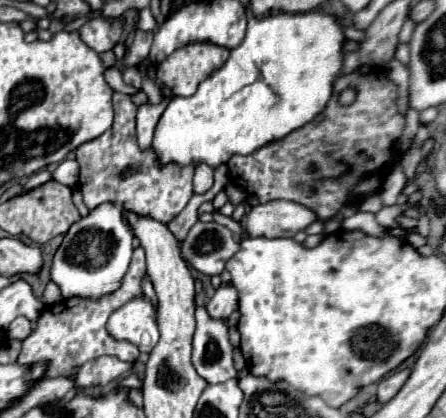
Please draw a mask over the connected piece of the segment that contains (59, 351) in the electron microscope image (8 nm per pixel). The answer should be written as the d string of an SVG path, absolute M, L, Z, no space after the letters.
M139 246L139 248L135 248L135 256L133 256L133 260L131 260L131 268L127 270L127 276L123 278L121 288L115 290L111 296L103 296L103 300L67 298L67 300L61 300L61 302L57 302L57 304L47 306L47 308L41 312L41 316L39 316L39 320L37 320L37 328L33 330L33 334L31 334L27 340L23 340L23 348L21 348L21 354L19 354L19 358L17 358L17 364L23 364L23 366L45 364L45 376L41 378L41 380L45 380L45 378L59 378L59 376L67 378L67 376L79 372L79 368L81 368L87 360L93 360L93 358L99 358L99 356L105 356L105 354L117 356L117 358L121 358L121 360L133 360L133 362L135 362L135 360L139 358L139 348L137 348L135 344L127 342L127 340L115 340L115 338L107 332L105 326L107 326L109 316L111 316L115 310L119 310L119 308L125 306L129 300L133 300L133 298L137 298L137 296L143 294L141 282L143 282L145 276L147 276L145 250Z

